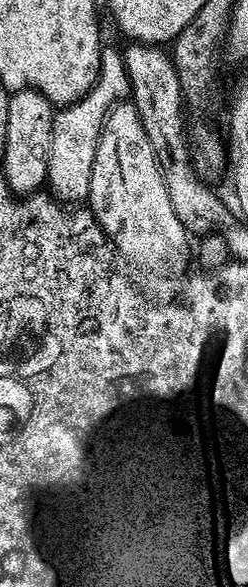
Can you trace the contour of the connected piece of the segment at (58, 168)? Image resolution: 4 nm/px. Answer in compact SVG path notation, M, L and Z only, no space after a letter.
M109 45L102 46L101 68L97 74L96 85L78 103L60 108L53 116L47 187L62 203L77 205L88 200L91 189L91 165L95 165L95 149L107 113L115 104L129 98L129 78L124 54Z

